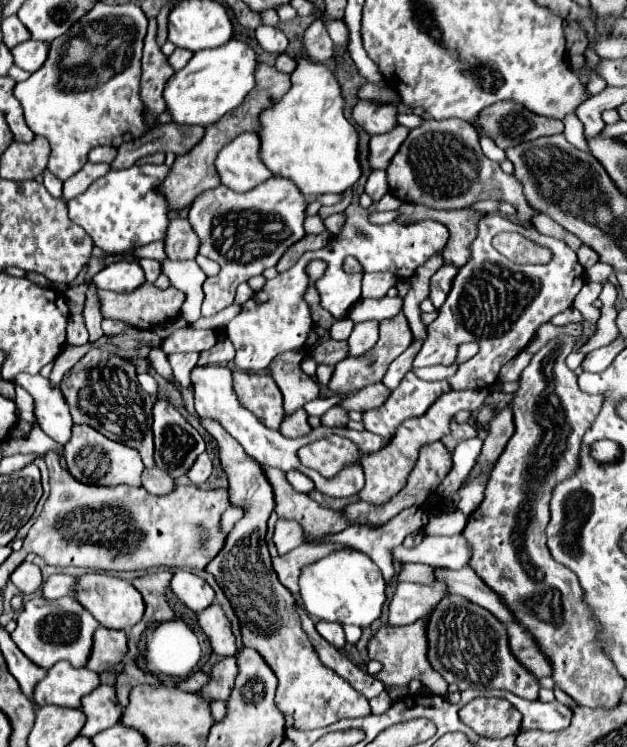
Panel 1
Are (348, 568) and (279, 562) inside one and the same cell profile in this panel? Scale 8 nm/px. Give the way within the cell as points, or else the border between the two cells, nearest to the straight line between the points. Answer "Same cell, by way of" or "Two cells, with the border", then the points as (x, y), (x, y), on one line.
Two cells, with the border (299, 600), (299, 578), (301, 577), (301, 572), (311, 564), (326, 558), (329, 554), (349, 548)

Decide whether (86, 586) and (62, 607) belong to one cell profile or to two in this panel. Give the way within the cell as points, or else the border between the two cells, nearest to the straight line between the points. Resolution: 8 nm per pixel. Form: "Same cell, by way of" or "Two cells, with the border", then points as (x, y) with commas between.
Two cells, with the border (74, 597), (74, 599), (77, 599), (82, 604), (82, 607), (86, 608), (86, 611), (89, 611), (97, 619), (97, 622), (99, 622), (100, 627)

